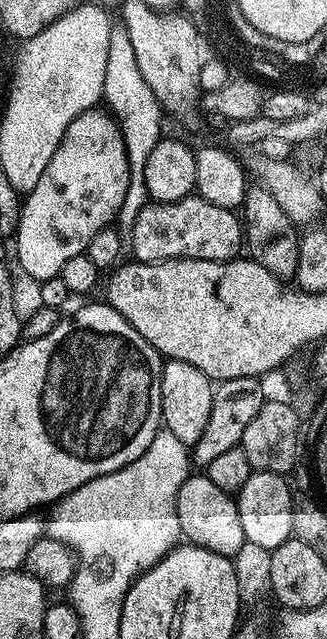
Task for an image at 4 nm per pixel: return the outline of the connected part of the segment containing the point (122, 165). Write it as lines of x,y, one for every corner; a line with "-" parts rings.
98,106
77,116
68,126
68,130
64,130
64,138
60,146
56,146
52,162
48,162
44,174
40,174
36,190
25,193
21,201
22,213
18,219
16,233
19,266
34,279
34,282
50,280
53,276
59,275
64,262
68,262
68,258
83,255
96,230
107,227
113,221
110,219
121,213
124,194
128,194
129,181
128,154
117,120
109,111

